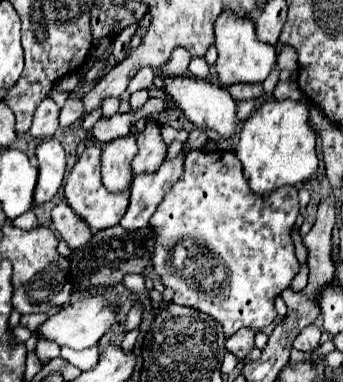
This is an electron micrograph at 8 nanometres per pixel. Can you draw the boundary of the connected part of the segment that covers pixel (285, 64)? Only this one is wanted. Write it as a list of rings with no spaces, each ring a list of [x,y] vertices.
[[[284,46],[284,50],[278,56],[278,66],[280,66],[280,70],[296,72],[296,68],[298,68],[298,54],[296,54],[296,50],[292,50],[292,46]]]

